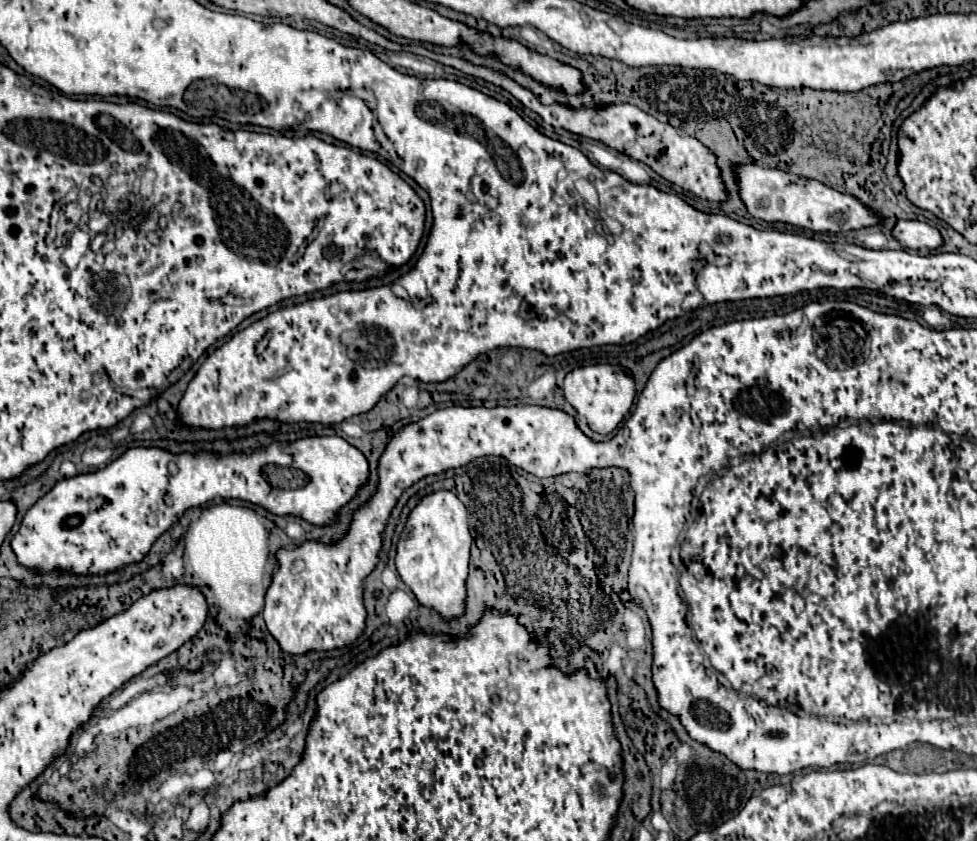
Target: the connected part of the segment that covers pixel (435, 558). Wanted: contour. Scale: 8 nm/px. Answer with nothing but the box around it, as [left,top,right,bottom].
[396,492,472,622]

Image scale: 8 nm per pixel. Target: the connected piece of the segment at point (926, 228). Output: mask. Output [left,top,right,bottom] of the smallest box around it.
[892,220,944,250]

